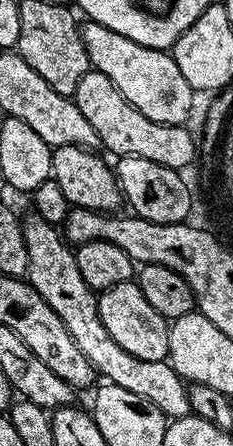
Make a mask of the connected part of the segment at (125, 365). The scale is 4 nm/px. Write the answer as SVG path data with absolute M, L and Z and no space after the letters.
M28 215L28 219L22 220L25 249L29 253L25 278L33 289L37 289L37 293L41 293L41 297L45 297L49 309L61 317L67 332L73 341L77 341L77 347L81 353L85 353L96 372L106 382L121 385L121 389L129 389L129 393L137 393L137 397L145 397L145 401L153 401L153 405L157 405L157 409L161 409L168 420L192 414L188 384L171 368L170 362L141 361L133 357L133 353L125 353L125 349L121 349L121 345L109 337L109 329L101 325L96 292L85 285L81 269L77 269L77 257L72 244L67 242L62 230L39 215Z

